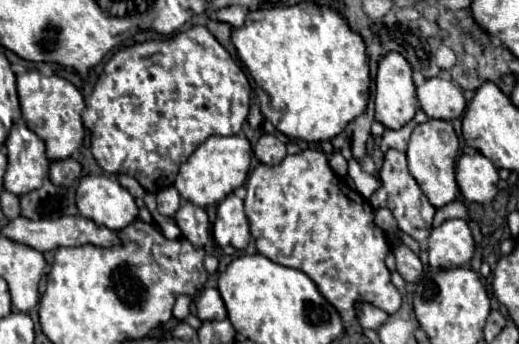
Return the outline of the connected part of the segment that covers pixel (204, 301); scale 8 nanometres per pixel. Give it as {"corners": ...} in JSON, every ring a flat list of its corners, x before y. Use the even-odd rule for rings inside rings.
{"corners":[[205,289,201,291,197,299,197,317,201,321,213,321,213,319,227,319,227,309,223,305,223,299,217,289]]}

